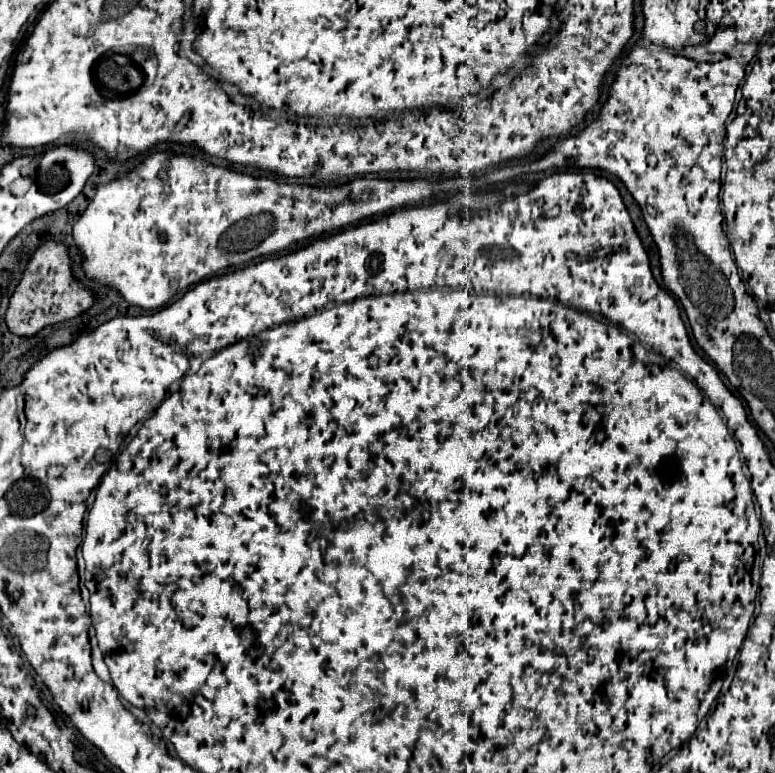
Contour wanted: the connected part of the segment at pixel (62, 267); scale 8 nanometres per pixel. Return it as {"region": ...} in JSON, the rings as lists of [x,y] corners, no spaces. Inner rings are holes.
{"region":[[[43,242],[33,258],[27,264],[27,270],[23,272],[21,282],[17,284],[17,290],[13,292],[9,300],[9,310],[5,314],[7,326],[13,334],[19,336],[33,336],[43,326],[55,324],[61,320],[69,320],[83,310],[87,310],[93,304],[93,294],[87,292],[83,286],[79,286],[71,272],[69,272],[71,260],[67,256],[67,248],[59,242]]]}

